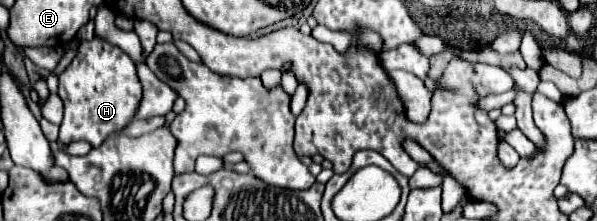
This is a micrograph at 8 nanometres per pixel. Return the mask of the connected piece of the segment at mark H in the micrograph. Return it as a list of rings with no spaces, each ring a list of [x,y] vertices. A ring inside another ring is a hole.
[[[95,37],[93,41],[81,41],[75,59],[59,75],[57,93],[65,103],[59,141],[69,145],[85,139],[93,147],[99,147],[111,133],[119,133],[133,119],[141,101],[141,83],[131,57],[117,45]]]

